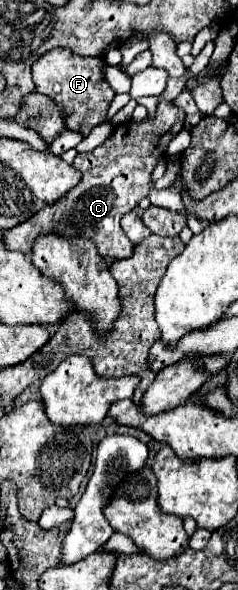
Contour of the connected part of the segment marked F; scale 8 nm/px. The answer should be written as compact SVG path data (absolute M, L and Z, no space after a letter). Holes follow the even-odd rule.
M53 49L33 63L33 81L37 91L51 97L57 105L63 105L67 129L77 131L83 137L87 137L95 125L107 121L107 109L115 97L115 91L105 79L103 67L105 61L101 57L81 57L71 49ZM73 117L75 121L71 121Z

